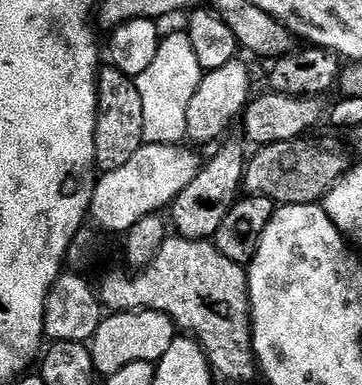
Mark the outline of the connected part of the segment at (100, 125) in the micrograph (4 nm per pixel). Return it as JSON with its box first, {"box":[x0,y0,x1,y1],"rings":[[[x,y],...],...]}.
{"box":[94,65,144,173],"rings":[[[113,65],[103,66],[98,73],[98,120],[96,121],[96,129],[94,130],[94,162],[97,170],[105,173],[120,169],[142,146],[144,146],[144,104],[140,101],[140,89],[138,88],[138,84],[131,76],[120,73],[120,69],[116,69]]]}

